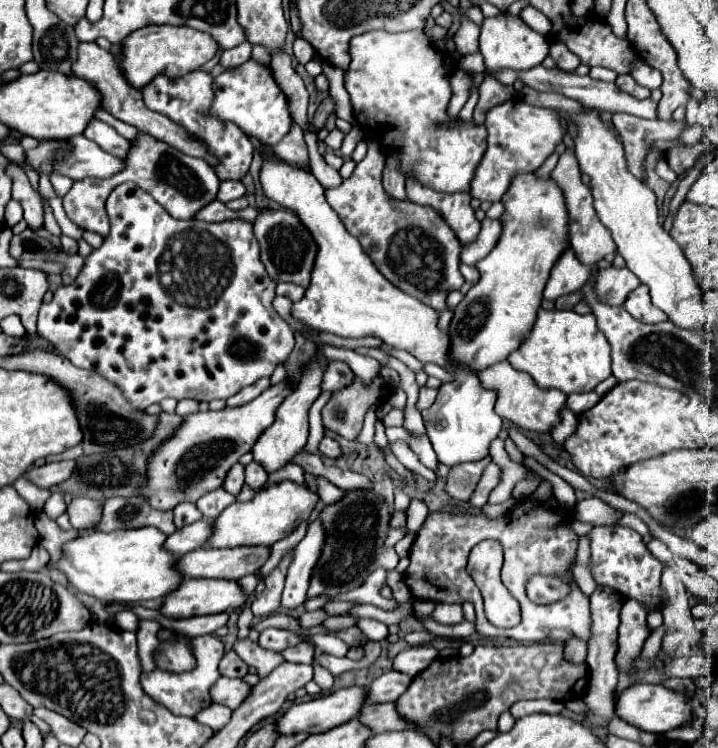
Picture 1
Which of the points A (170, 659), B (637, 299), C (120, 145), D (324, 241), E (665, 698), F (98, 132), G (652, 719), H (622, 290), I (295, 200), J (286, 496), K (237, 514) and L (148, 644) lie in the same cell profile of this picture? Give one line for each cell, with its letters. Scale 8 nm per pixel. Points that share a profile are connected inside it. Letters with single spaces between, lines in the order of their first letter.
A
B
C F
D I
E G
H
J K
L

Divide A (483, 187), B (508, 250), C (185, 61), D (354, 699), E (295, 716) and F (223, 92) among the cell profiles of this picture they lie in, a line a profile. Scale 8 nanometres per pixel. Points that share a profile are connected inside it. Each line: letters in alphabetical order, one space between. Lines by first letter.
A
B
C
D E
F

